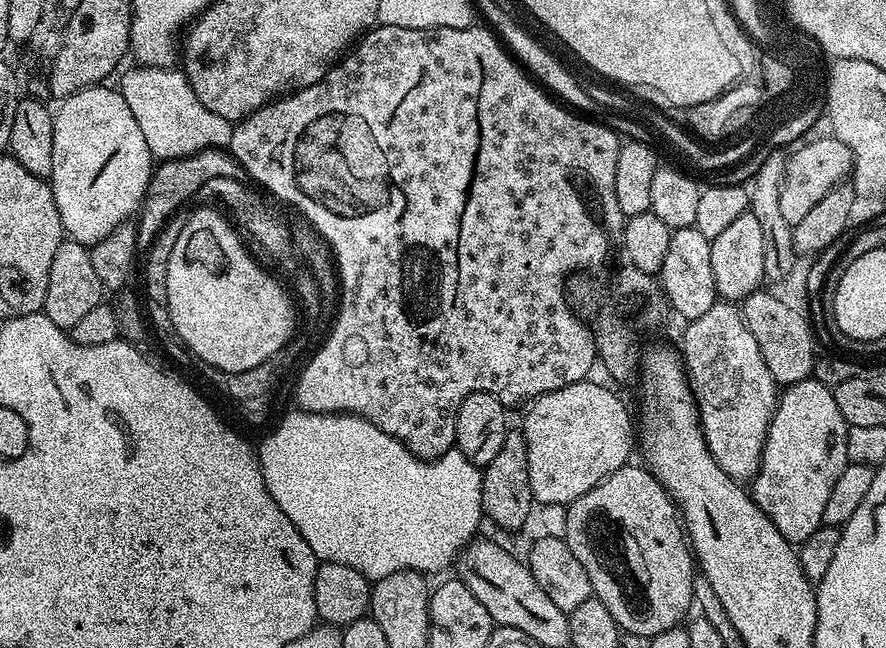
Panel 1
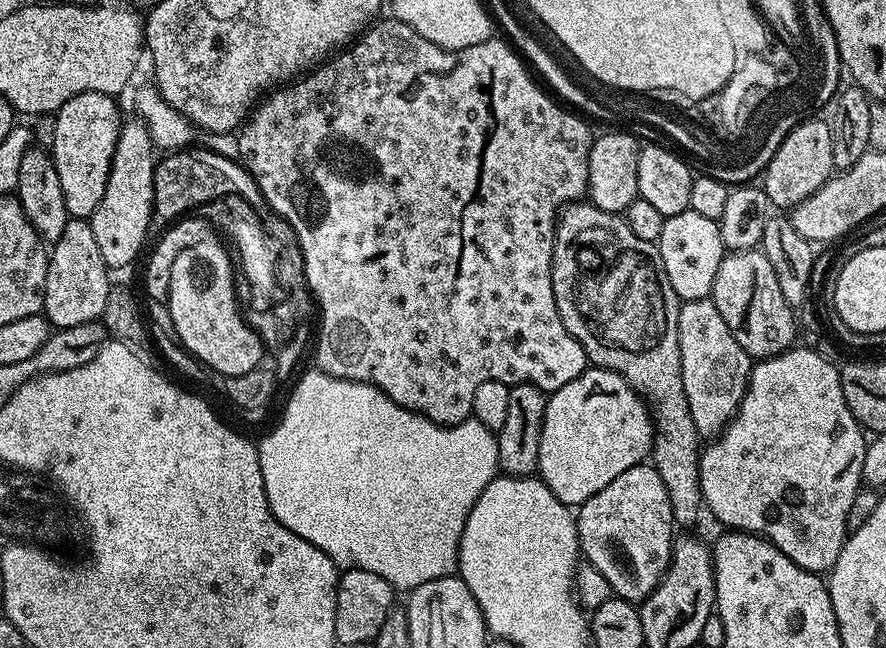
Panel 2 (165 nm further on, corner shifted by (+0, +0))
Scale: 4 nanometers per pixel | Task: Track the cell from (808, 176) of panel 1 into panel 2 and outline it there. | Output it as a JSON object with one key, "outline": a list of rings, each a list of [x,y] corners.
{"outline":[[[805,118],[800,124],[795,125],[790,134],[786,134],[782,146],[778,146],[774,158],[770,158],[768,167],[762,173],[762,187],[773,209],[795,208],[806,198],[810,198],[810,194],[817,192],[834,175],[828,120],[816,119]]]}

